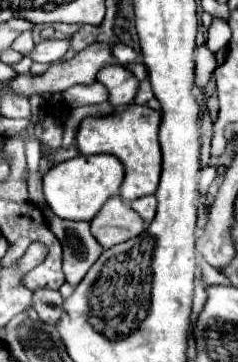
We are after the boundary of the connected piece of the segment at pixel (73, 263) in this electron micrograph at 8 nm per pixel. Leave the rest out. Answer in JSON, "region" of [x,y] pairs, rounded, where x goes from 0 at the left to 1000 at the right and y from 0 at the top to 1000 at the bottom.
{"region":[[[197,586],[197,619],[265,680],[273,773],[315,790],[433,696],[424,674],[374,635],[374,613],[298,613]]]}

